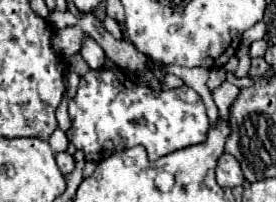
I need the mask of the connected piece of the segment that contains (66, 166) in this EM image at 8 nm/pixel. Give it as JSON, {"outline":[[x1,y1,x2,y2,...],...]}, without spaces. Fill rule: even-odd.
{"outline":[[67,151,57,153,57,155,55,155,55,159,57,159,59,171,61,171,63,175,67,175,67,173,71,173,71,171,73,171,73,167,75,167,75,159,73,159,73,155,69,155]]}

